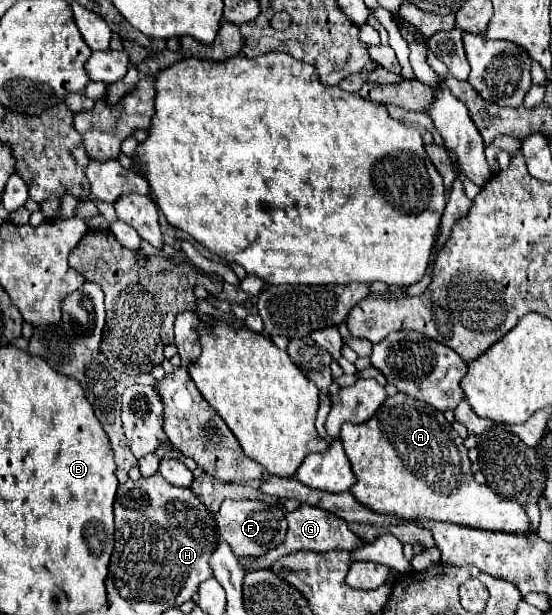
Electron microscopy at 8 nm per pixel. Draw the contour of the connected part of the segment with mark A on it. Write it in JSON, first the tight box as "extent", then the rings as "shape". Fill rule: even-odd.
{"extent":[340,394,530,532],"shape":[[[396,394],[392,398],[386,398],[384,404],[380,406],[380,410],[366,422],[362,424],[344,424],[342,426],[342,432],[340,432],[340,440],[344,444],[344,452],[352,464],[352,472],[356,476],[356,484],[350,488],[352,496],[366,508],[370,508],[372,512],[376,514],[390,514],[390,516],[398,516],[398,518],[404,518],[404,520],[416,520],[416,518],[422,518],[422,520],[432,520],[432,522],[452,522],[452,524],[460,524],[460,526],[470,526],[470,528],[480,528],[480,530],[500,530],[500,532],[526,532],[530,530],[530,520],[524,512],[524,508],[518,504],[518,502],[510,502],[510,500],[500,500],[490,488],[486,486],[480,486],[472,472],[470,472],[470,460],[468,460],[468,450],[464,448],[464,440],[454,432],[452,424],[446,422],[444,414],[434,410],[432,406],[420,402],[420,400],[414,400],[406,394]]]}

